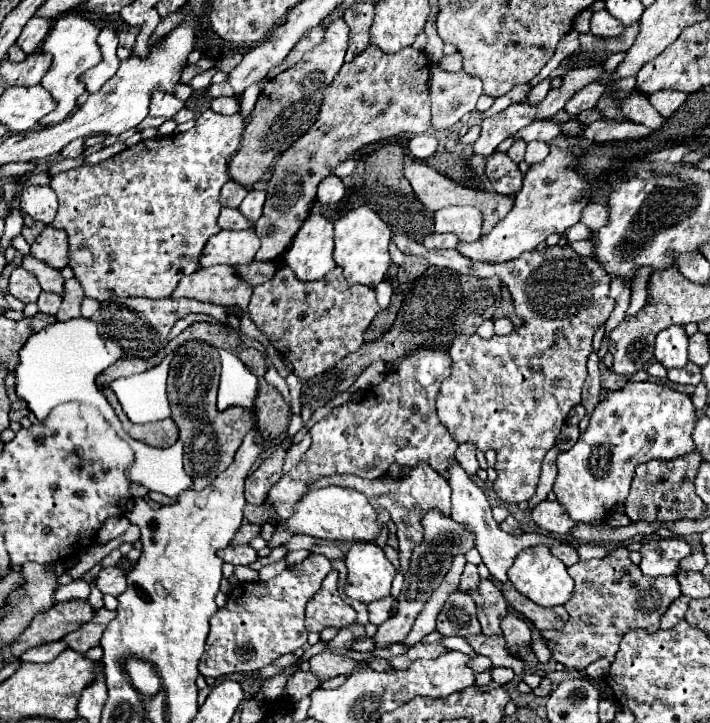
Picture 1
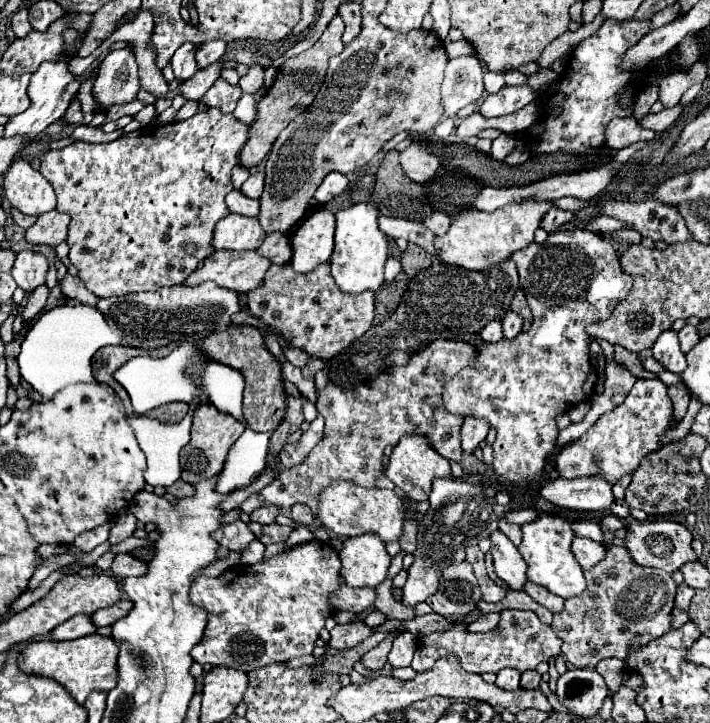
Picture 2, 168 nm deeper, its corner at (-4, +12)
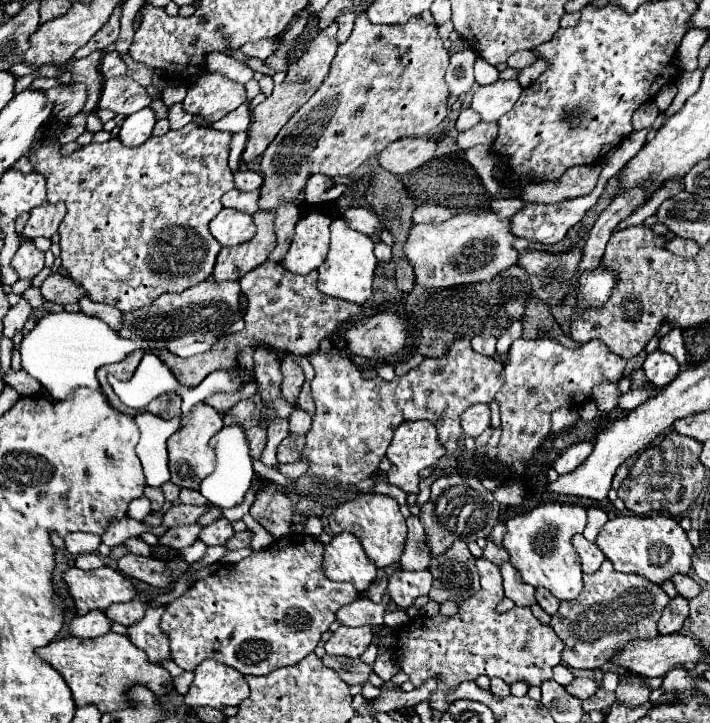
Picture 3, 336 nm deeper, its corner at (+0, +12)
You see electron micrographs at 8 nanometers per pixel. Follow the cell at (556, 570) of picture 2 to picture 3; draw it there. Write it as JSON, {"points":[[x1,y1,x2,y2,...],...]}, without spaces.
{"points":[[560,502,542,504,528,514,508,518,504,526,506,534,502,544,508,550,510,564,520,572,526,584,534,588,548,588,558,600,572,600,582,592,582,566,570,540,574,534,582,534,586,528,584,506]]}

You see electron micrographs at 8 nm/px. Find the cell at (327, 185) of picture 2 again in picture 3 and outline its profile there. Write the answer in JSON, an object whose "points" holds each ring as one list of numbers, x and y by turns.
{"points":[[314,174,306,182,304,196,306,196,306,202,310,202,310,204,322,204,322,202,332,202,332,200,340,198,344,190,346,190,344,184,338,184,324,174]]}

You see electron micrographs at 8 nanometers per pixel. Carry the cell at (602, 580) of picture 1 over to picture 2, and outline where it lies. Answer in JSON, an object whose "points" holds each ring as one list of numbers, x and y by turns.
{"points":[[624,546,606,548,604,560,600,560,594,568,584,570,584,578,588,582,586,590,564,602,564,610,554,614,552,630,562,640,562,654,574,668,594,668,602,658,620,658,628,656,628,644,636,644,636,640,650,640,652,636,662,636,670,628,670,612,676,596,676,582,670,572,662,572,660,568,644,568,636,564,630,552]]}

